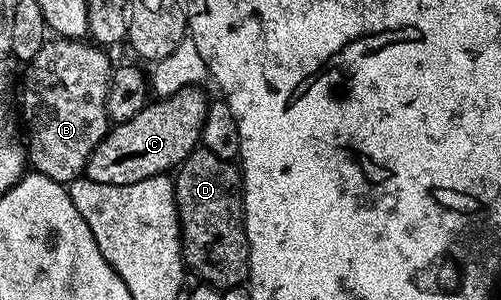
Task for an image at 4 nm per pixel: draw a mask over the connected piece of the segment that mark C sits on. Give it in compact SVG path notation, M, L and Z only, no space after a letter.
M197 85L184 87L182 91L160 97L159 102L151 101L132 120L119 122L107 130L106 135L96 144L92 156L88 156L84 176L96 184L136 184L140 180L148 180L157 174L173 171L199 145L202 136L202 125L206 119L208 97L204 89Z

